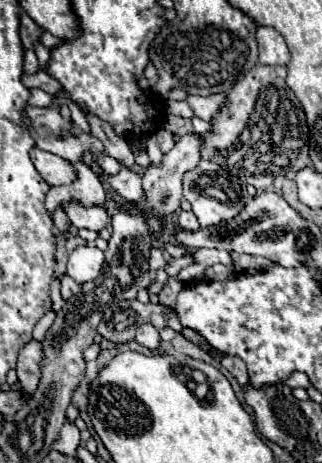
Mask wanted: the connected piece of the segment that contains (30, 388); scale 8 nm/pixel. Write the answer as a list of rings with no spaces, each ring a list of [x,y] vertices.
[[[37,340],[27,342],[17,360],[17,376],[23,392],[35,392],[41,378],[41,360],[43,360],[43,344]]]

